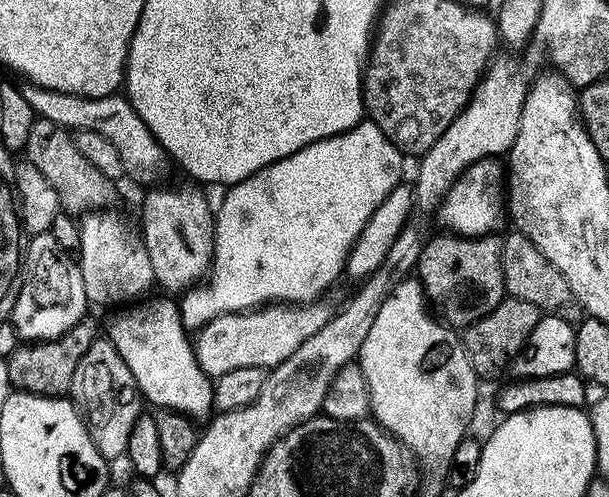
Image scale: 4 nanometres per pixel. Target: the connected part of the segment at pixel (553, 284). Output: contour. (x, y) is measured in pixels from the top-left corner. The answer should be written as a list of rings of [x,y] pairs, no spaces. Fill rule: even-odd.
[[[514,231],[502,242],[502,266],[507,294],[511,297],[528,299],[528,303],[536,303],[543,314],[559,317],[571,323],[583,320],[584,310],[580,302],[574,298],[568,279],[557,269],[533,243]]]

